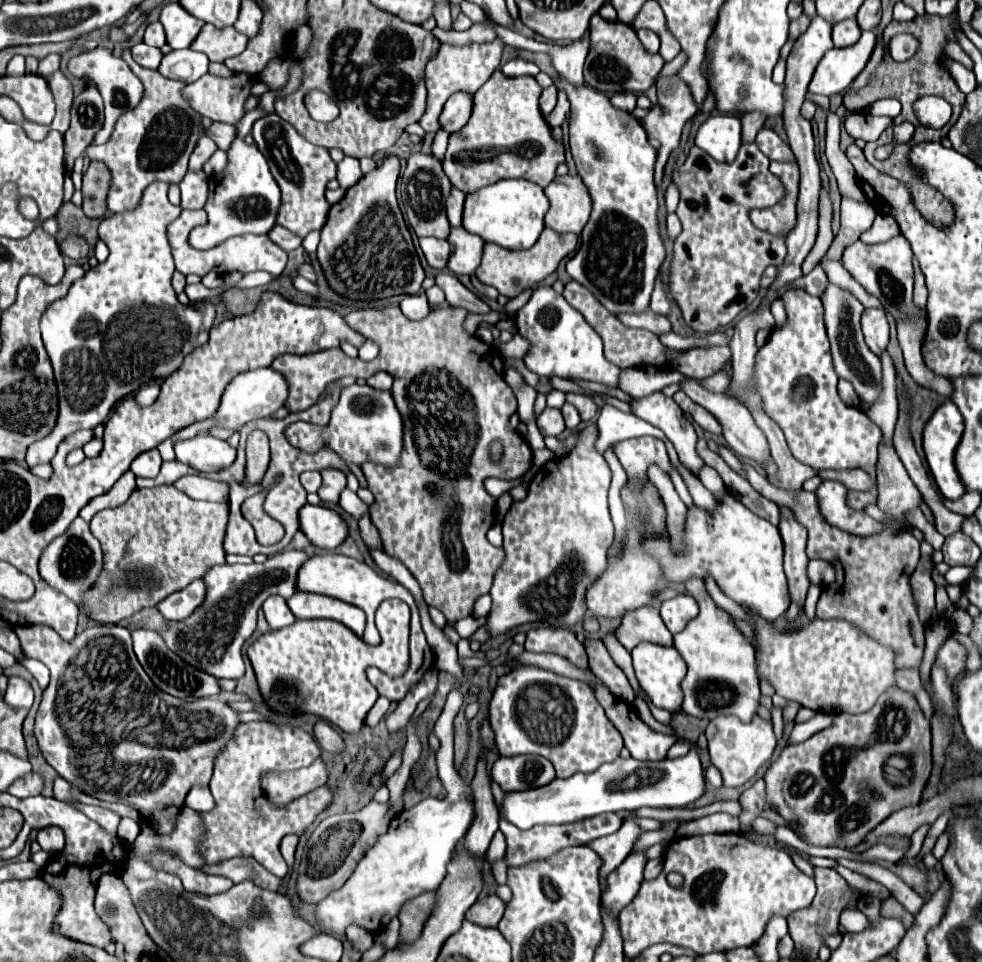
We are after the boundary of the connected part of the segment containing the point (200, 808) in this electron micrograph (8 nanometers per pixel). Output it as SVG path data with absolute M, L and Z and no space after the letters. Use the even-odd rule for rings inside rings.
M193 788L187 794L185 806L191 810L197 810L197 812L209 812L215 808L215 800L213 800L209 788Z

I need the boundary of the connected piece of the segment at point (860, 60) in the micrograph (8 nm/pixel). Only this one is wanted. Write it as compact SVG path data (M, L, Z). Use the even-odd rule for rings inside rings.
M863 32L859 42L847 48L831 48L811 78L809 92L821 96L833 96L845 92L847 86L863 72L871 52L875 48L875 32Z

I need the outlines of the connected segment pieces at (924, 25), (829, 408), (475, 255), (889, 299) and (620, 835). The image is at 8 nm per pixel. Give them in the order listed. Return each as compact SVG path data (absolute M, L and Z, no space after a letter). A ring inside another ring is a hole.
M923 14L923 16L917 16L915 20L911 22L891 22L885 30L883 30L883 40L889 41L889 38L893 34L901 34L901 32L907 32L907 34L913 34L917 40L919 40L919 48L915 52L913 58L905 60L905 62L895 62L891 60L889 54L885 54L883 60L879 62L879 66L875 68L873 76L869 78L869 84L859 88L859 90L849 90L845 96L843 96L843 104L848 110L861 111L868 108L872 103L881 100L881 98L897 98L901 104L903 104L903 110L901 114L895 118L895 126L901 124L901 122L913 122L915 126L915 134L911 140L915 142L921 142L921 140L933 140L933 142L939 142L941 138L947 136L949 128L957 122L961 110L963 110L963 104L965 104L965 94L959 92L957 84L953 84L953 78L949 74L945 74L945 68L941 68L941 48L947 40L955 40L953 36L953 28L951 28L951 22L949 22L949 16L947 18L939 18L939 16L929 16L929 14ZM927 94L933 94L933 96L941 96L945 98L951 108L953 108L953 116L951 120L941 128L941 130L933 130L933 128L925 128L925 126L919 126L915 114L913 114L913 108L911 104L919 98L919 96L927 96Z
M789 288L781 300L787 310L787 322L771 332L769 342L759 348L755 356L753 378L763 410L779 424L791 454L801 464L817 470L837 466L865 470L875 481L875 488L867 492L848 493L847 501L851 510L865 510L865 506L877 504L876 462L881 430L863 410L849 406L839 398L821 300L809 296L801 288Z
M451 228L447 242L451 246L451 254L447 262L449 272L453 272L455 276L473 274L477 264L481 262L481 252L485 242L479 236L469 234L465 228Z
M895 236L889 242L867 246L861 240L845 246L841 254L841 266L875 298L881 300L886 311L895 321L901 318L901 312L914 319L920 315L919 308L913 304L913 264L911 248L903 236Z
M629 816L629 818L625 818L623 826L621 826L615 834L601 836L601 838L591 840L591 842L587 844L591 850L595 850L595 852L603 858L601 882L605 882L605 874L609 874L613 868L617 868L617 864L621 864L621 862L629 856L635 840L637 840L639 834L643 832L643 830L635 824L635 820L637 820L635 816Z

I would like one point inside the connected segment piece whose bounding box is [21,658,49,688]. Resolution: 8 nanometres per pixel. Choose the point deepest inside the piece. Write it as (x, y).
(38, 671)

